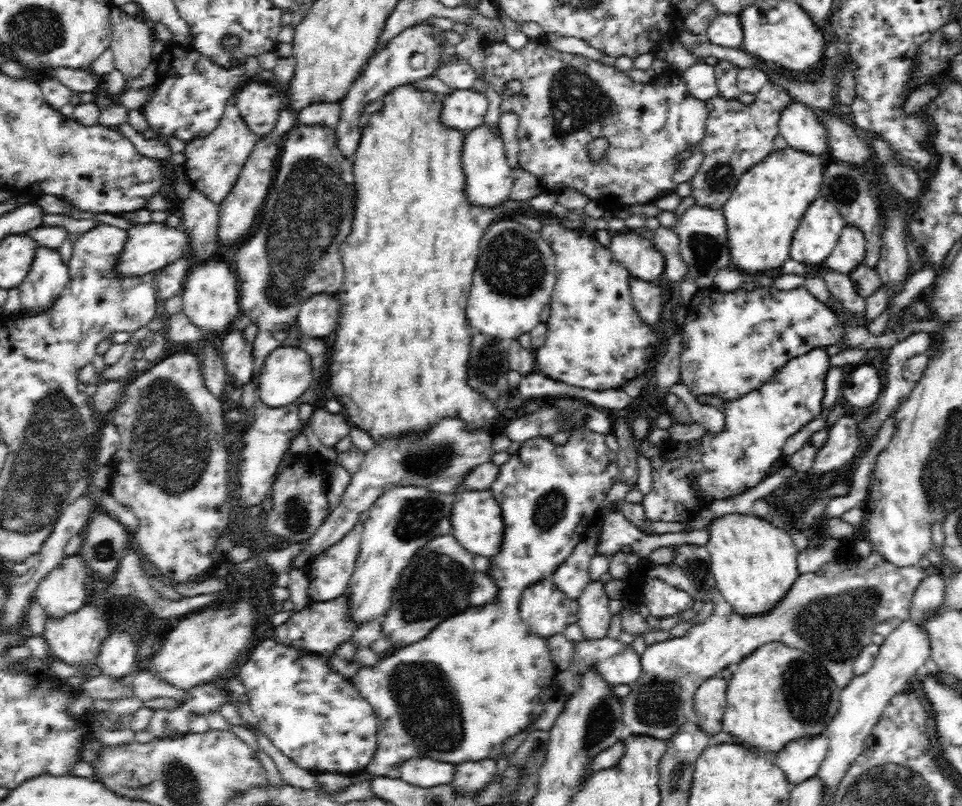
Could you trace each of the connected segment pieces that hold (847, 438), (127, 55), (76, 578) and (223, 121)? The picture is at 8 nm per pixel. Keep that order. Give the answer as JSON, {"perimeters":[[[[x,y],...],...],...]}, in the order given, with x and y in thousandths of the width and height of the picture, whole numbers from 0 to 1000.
{"perimeters":[[[[874,517],[872,519],[861,533],[859,548],[848,558],[846,563],[845,577],[843,584],[848,589],[852,586],[866,586],[871,584],[881,576],[888,568],[888,563],[892,560],[892,551],[894,550],[894,526],[888,519]]],[[[119,7],[114,15],[115,60],[121,86],[133,100],[146,96],[159,76],[158,56],[161,51],[159,35],[154,25],[140,25],[139,20],[129,16],[127,10]]],[[[81,687],[69,691],[47,718],[42,721],[40,730],[35,733],[34,744],[37,744],[49,766],[67,767],[71,762],[77,762],[79,757],[83,757],[89,747],[89,725],[90,710],[87,695]]],[[[239,122],[234,130],[234,138],[228,149],[227,156],[211,172],[198,176],[192,185],[193,200],[189,203],[193,211],[193,218],[198,221],[200,232],[211,238],[216,246],[219,246],[225,253],[229,253],[239,233],[243,231],[245,221],[254,206],[258,192],[264,185],[264,181],[273,169],[266,167],[249,141],[245,123]]]]}

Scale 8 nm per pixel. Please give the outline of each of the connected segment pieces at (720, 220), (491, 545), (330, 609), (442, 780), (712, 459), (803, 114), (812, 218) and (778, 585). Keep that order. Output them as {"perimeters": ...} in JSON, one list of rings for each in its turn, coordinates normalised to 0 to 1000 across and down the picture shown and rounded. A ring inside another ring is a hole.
{"perimeters":[[[[726,253],[717,256],[711,266],[704,267],[701,262],[701,288],[705,292],[705,311],[707,311],[707,321],[713,326],[713,334],[716,346],[723,351],[726,359],[734,359],[740,356],[742,342],[748,334],[758,333],[759,314],[755,308],[755,277],[753,277],[753,267],[749,259],[742,261],[734,256]]],[[[510,608],[475,612],[471,623],[469,663],[474,671],[491,689],[503,690],[506,694],[514,692],[522,685],[524,675],[524,645],[522,633],[511,614]]],[[[360,737],[344,746],[323,747],[314,759],[302,762],[300,769],[287,779],[287,797],[328,814],[343,816],[349,813],[349,804],[358,797],[365,797],[369,777],[363,773],[360,757]]],[[[445,939],[426,940],[415,948],[416,967],[424,973],[447,978],[467,973],[472,963],[473,949],[455,945]]],[[[859,431],[843,434],[834,442],[826,442],[823,447],[815,449],[815,454],[809,457],[809,462],[805,462],[805,467],[796,476],[792,476],[792,479],[788,479],[788,481],[784,481],[784,484],[780,484],[767,494],[752,494],[752,515],[755,522],[753,533],[751,536],[737,535],[736,541],[732,541],[728,548],[709,548],[715,552],[715,558],[711,566],[695,566],[693,561],[699,557],[696,551],[686,558],[678,548],[674,548],[674,538],[672,538],[669,548],[665,551],[665,562],[669,568],[676,571],[679,594],[677,610],[672,613],[666,623],[669,627],[672,640],[680,648],[710,649],[721,646],[732,630],[744,620],[771,615],[773,610],[792,600],[792,597],[798,593],[798,588],[802,583],[802,576],[815,566],[814,553],[817,546],[823,538],[827,538],[839,524],[853,519],[854,496],[858,486],[857,469],[859,469],[859,462],[863,457],[861,444],[863,440],[859,438]],[[719,588],[723,591],[721,603],[715,596],[715,591],[719,591]]],[[[825,125],[812,139],[810,169],[817,174],[819,185],[823,187],[854,195],[861,202],[865,200],[857,155],[852,153],[848,138],[832,125]]],[[[849,242],[824,290],[821,320],[836,329],[857,328],[878,279],[867,253]]],[[[786,638],[753,639],[743,643],[735,655],[738,670],[733,680],[740,689],[739,708],[746,732],[763,761],[777,769],[802,762],[833,713],[830,682],[817,658]]]]}

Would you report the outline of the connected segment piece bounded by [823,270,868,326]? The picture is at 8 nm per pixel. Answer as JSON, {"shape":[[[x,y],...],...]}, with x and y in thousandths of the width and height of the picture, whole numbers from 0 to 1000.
{"shape":[[[859,335],[856,347],[863,366],[869,370],[877,382],[887,388],[893,396],[894,402],[902,404],[897,395],[900,373],[889,362],[889,357],[881,341],[865,335]]]}

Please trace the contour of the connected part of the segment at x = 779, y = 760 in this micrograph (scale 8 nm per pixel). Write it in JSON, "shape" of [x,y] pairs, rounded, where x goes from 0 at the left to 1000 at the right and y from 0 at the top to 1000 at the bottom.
{"shape":[[[846,912],[819,922],[804,945],[824,975],[849,960],[860,940],[861,929],[860,912]]]}

